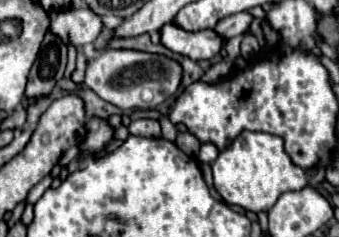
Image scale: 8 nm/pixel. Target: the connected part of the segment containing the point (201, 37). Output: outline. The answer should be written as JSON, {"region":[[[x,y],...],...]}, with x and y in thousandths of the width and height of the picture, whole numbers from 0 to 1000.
{"region":[[[501,89],[472,122],[472,181],[513,224],[590,257],[590,249],[625,249],[631,232],[643,232],[667,173],[649,165],[625,122],[560,139]]]}

